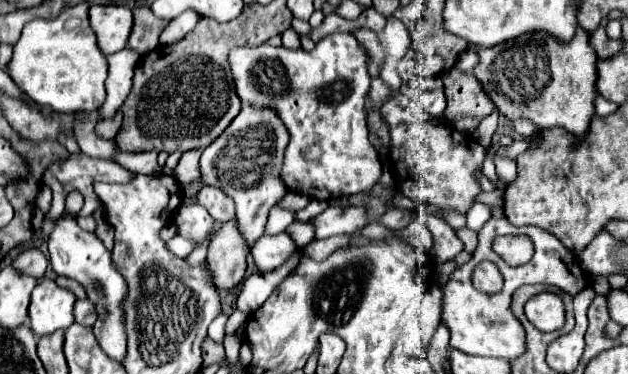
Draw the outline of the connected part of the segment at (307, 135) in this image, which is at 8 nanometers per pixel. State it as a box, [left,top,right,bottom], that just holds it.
[229,33,381,201]

